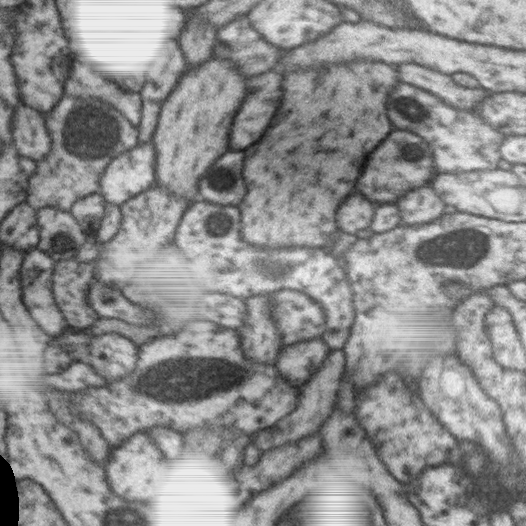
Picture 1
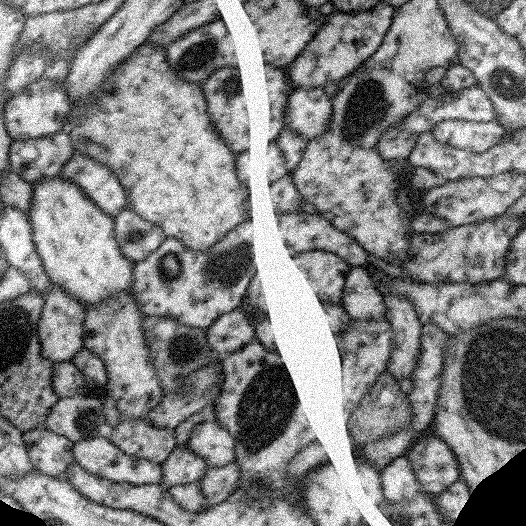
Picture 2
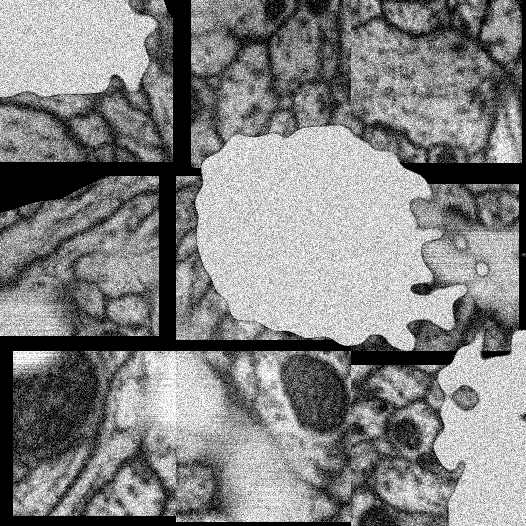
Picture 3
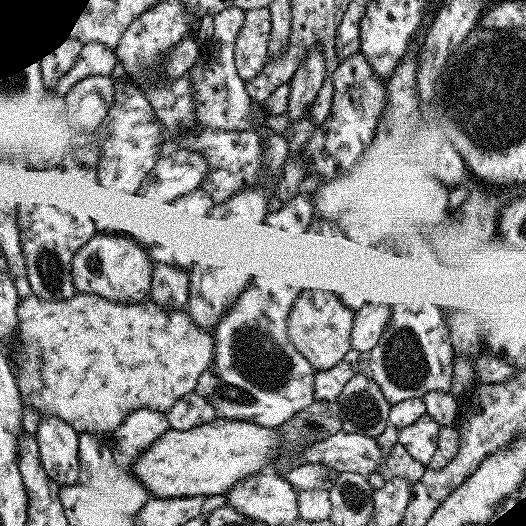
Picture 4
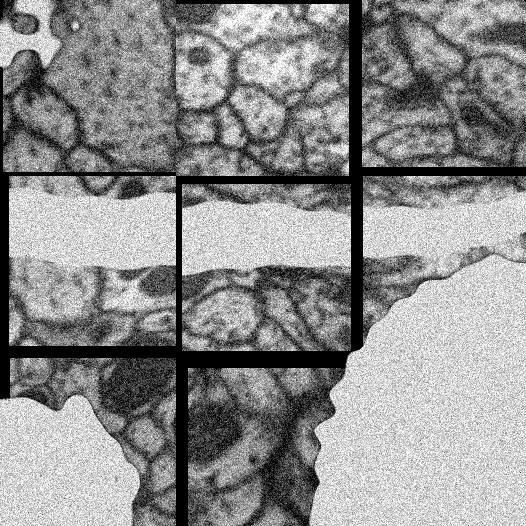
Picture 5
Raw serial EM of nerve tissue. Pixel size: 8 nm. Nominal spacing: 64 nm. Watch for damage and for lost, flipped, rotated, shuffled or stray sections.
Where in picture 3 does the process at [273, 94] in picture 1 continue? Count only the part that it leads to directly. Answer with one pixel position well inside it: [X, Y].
[415, 16]

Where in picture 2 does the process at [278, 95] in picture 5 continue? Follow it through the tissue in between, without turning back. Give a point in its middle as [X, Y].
[344, 43]

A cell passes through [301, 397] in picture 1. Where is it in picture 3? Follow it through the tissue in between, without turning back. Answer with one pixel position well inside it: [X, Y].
[306, 508]

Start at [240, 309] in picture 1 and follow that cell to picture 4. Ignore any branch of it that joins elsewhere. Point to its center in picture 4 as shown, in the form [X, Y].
[331, 380]

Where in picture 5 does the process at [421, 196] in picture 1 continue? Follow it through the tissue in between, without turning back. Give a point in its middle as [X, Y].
[265, 119]

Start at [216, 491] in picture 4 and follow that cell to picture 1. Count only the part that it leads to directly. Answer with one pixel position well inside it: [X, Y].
[192, 131]

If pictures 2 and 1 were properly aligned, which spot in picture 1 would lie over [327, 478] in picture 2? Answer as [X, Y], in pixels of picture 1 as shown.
[146, 461]

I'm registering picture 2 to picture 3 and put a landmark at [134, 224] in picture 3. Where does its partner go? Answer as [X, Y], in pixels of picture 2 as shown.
[119, 486]

